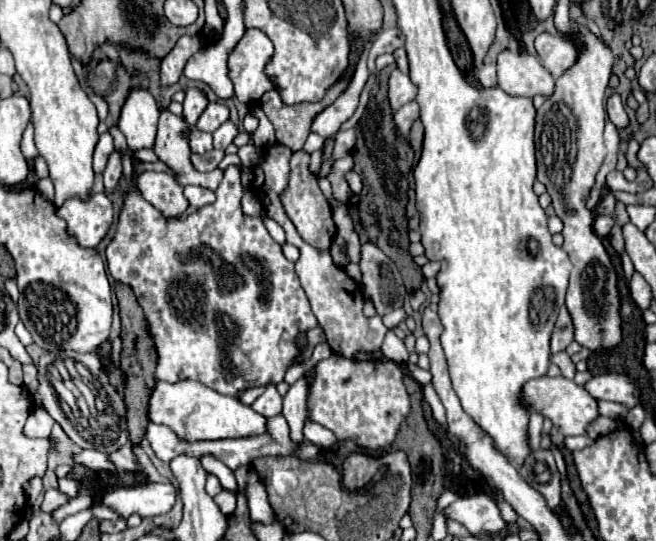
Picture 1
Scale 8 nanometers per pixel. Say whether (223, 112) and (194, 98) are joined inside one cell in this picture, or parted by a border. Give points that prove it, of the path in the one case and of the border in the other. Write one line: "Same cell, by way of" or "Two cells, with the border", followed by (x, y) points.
Two cells, with the border (194, 127), (197, 124), (197, 121), (199, 120), (201, 113), (203, 113), (203, 111), (207, 108), (208, 103)

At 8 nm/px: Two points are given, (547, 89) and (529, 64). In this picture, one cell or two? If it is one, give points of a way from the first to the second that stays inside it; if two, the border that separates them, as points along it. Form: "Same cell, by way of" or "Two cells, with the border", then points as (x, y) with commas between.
Same cell, by way of (534, 80)

